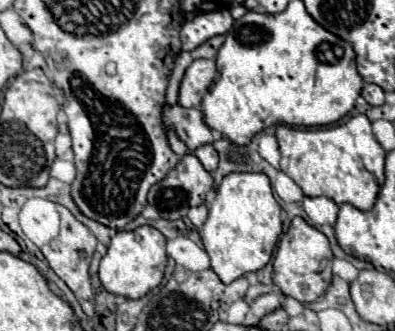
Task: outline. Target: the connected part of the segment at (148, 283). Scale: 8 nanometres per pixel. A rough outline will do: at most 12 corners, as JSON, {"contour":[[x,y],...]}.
{"contour":[[118,231],[100,261],[104,289],[140,299],[160,285],[166,237]]}

